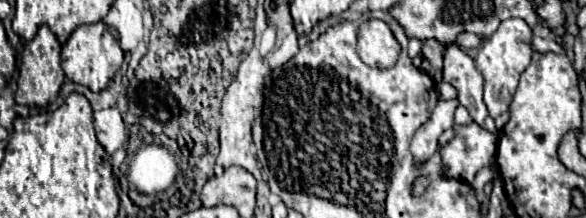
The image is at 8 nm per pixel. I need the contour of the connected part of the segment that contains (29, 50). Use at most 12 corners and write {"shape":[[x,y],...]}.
{"shape":[[48,25],[24,45],[16,103],[44,107],[64,81]]}

